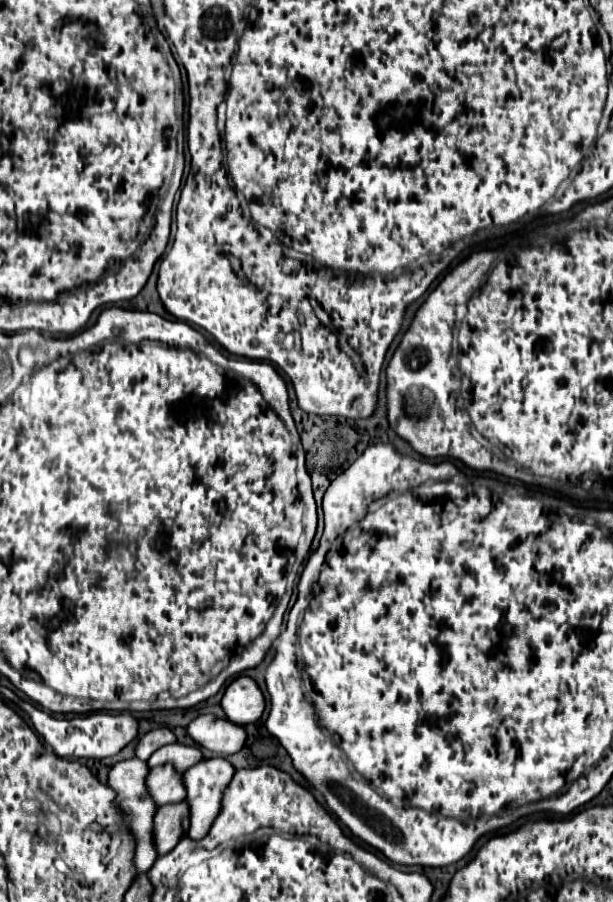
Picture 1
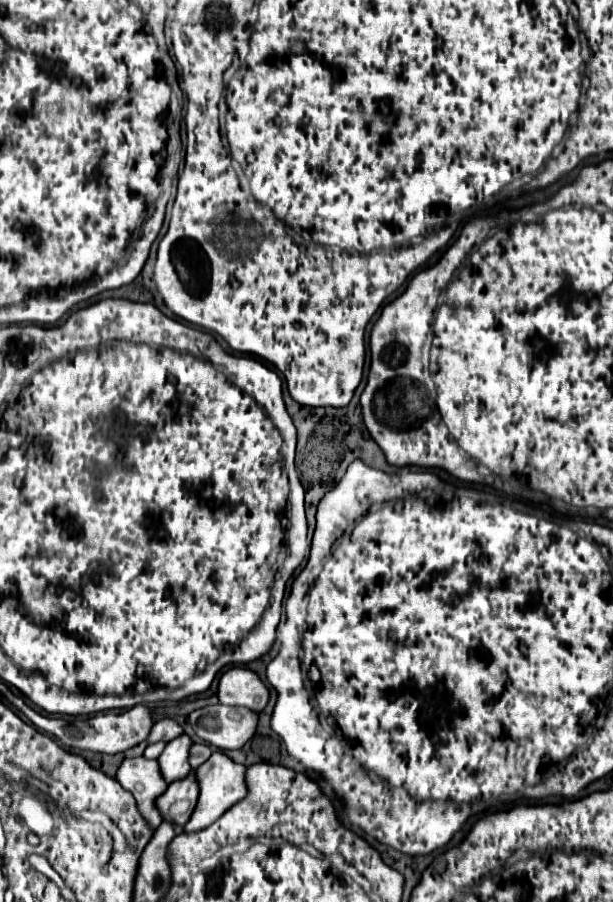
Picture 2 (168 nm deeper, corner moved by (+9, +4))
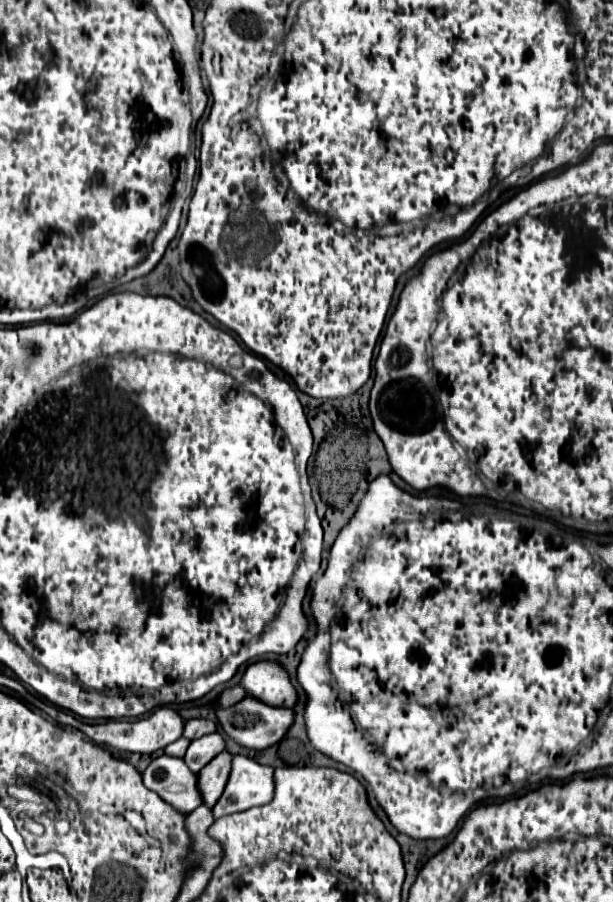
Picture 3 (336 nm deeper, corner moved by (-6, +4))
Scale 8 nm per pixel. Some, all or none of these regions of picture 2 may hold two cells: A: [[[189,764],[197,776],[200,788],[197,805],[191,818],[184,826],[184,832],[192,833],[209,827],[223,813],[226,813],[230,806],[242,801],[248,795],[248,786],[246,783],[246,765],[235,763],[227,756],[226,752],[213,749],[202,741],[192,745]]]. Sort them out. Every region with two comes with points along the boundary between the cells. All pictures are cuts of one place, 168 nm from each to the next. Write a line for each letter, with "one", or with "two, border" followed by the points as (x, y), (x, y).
A: two, border (213, 749), (211, 754), (197, 768), (193, 769)

